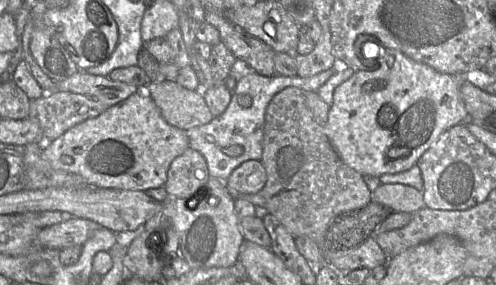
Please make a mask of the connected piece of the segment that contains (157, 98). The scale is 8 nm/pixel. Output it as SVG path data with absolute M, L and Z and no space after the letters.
M175 80L151 81L145 92L152 98L166 122L188 131L209 123L213 116L202 90L188 90Z

